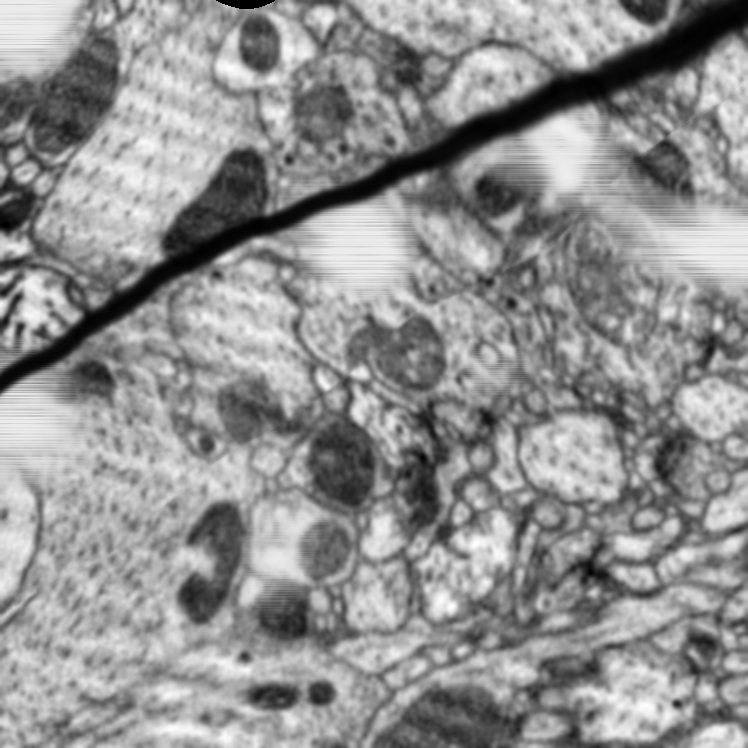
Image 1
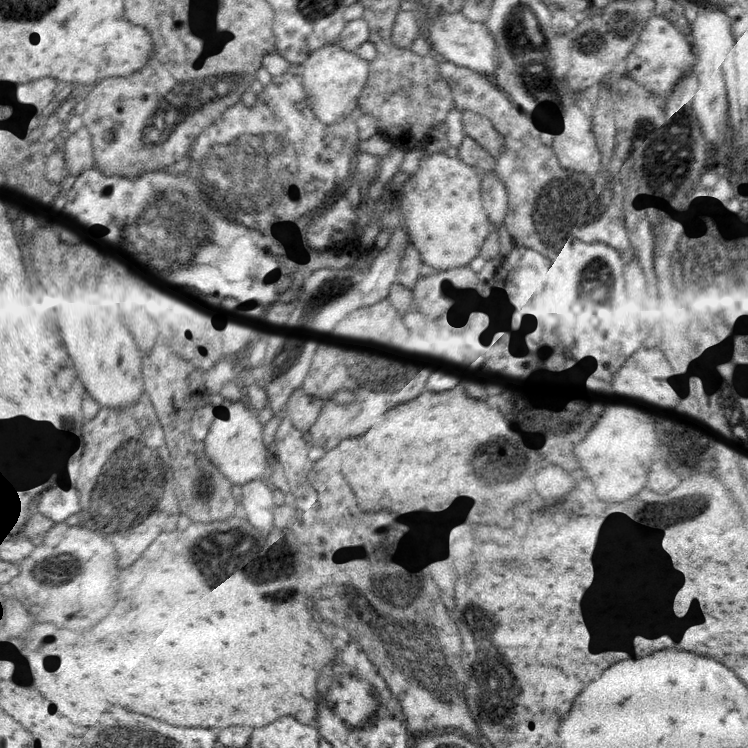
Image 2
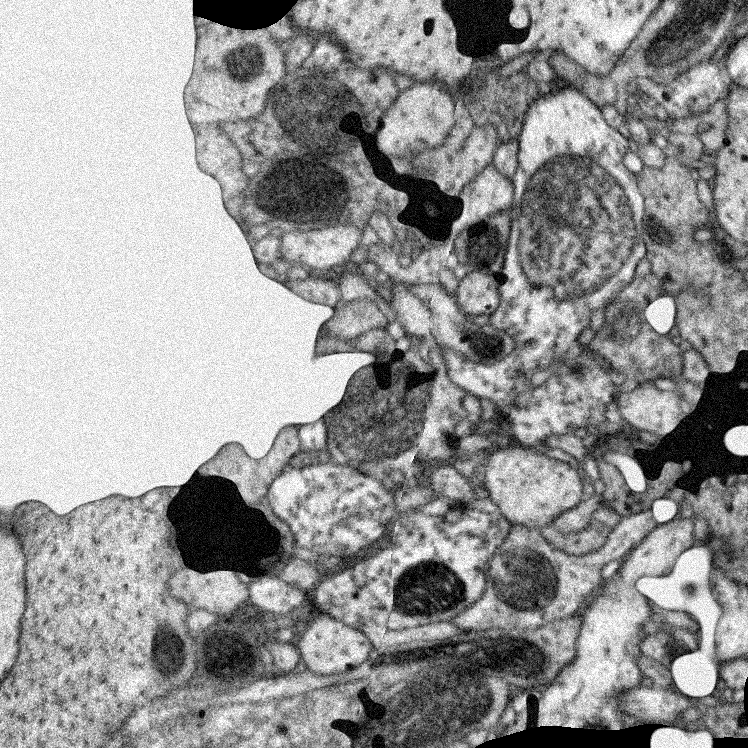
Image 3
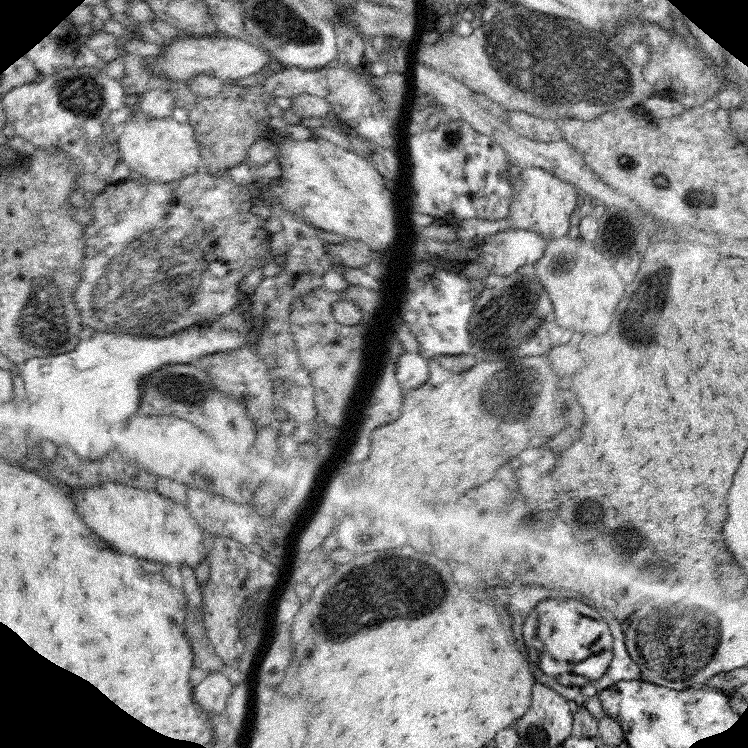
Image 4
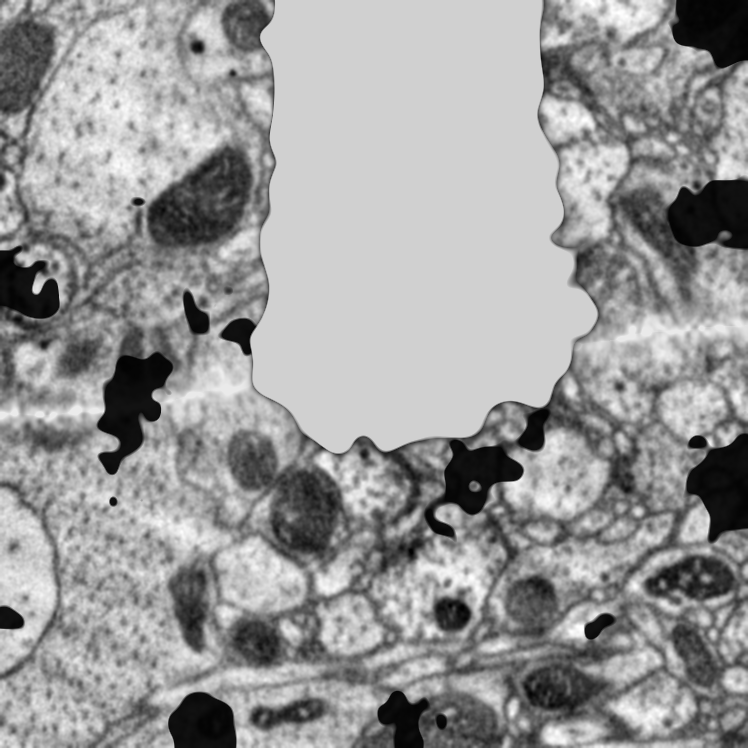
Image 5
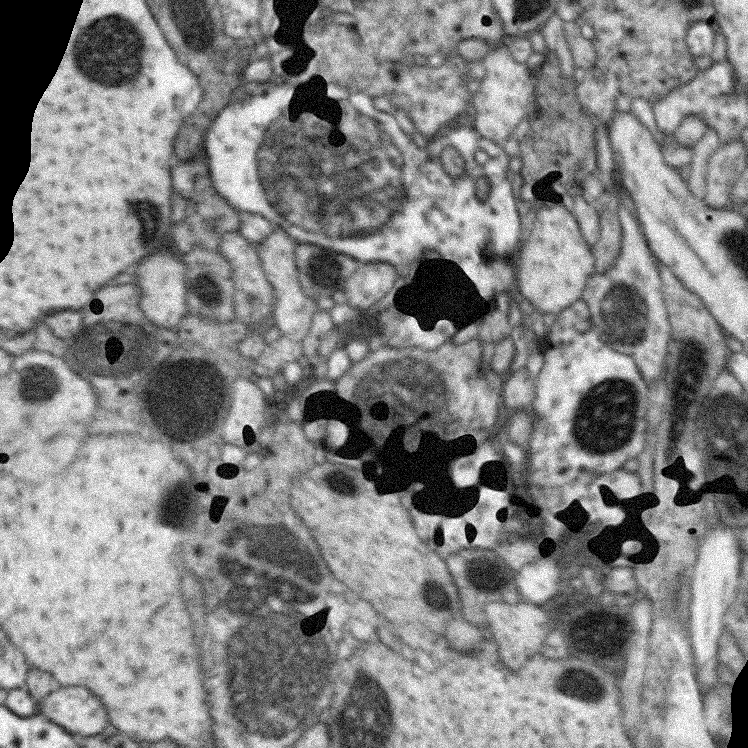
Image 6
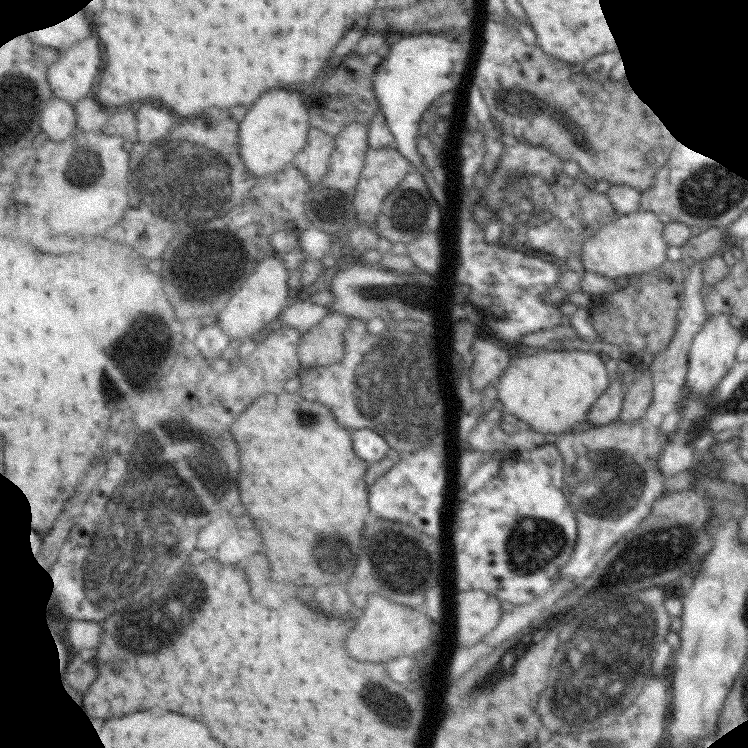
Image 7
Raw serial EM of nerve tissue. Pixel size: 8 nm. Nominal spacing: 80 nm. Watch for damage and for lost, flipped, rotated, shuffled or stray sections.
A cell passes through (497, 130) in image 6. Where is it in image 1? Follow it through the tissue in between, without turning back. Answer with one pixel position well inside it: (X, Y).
(710, 411)

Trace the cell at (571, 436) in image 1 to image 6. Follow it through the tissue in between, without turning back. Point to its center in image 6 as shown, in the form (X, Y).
(558, 260)

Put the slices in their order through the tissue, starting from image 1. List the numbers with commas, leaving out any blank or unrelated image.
1, 4, 5, 2, 7, 3, 6

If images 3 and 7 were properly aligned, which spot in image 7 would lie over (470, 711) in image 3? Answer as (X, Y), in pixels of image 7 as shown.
(640, 637)

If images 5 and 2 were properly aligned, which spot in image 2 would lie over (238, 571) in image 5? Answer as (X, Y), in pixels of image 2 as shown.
(613, 463)

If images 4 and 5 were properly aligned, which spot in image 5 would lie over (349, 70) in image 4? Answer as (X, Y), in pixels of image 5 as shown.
(616, 578)

